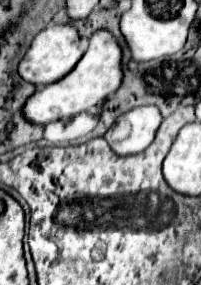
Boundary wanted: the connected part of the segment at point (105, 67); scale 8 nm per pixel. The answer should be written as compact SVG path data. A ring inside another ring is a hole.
M98 30L90 38L90 46L84 52L82 60L78 60L74 70L66 74L64 78L60 78L58 82L38 88L22 106L22 116L26 116L28 122L40 124L40 126L48 122L56 122L56 120L68 122L76 114L102 104L110 94L118 90L120 82L122 82L122 50L110 32Z

